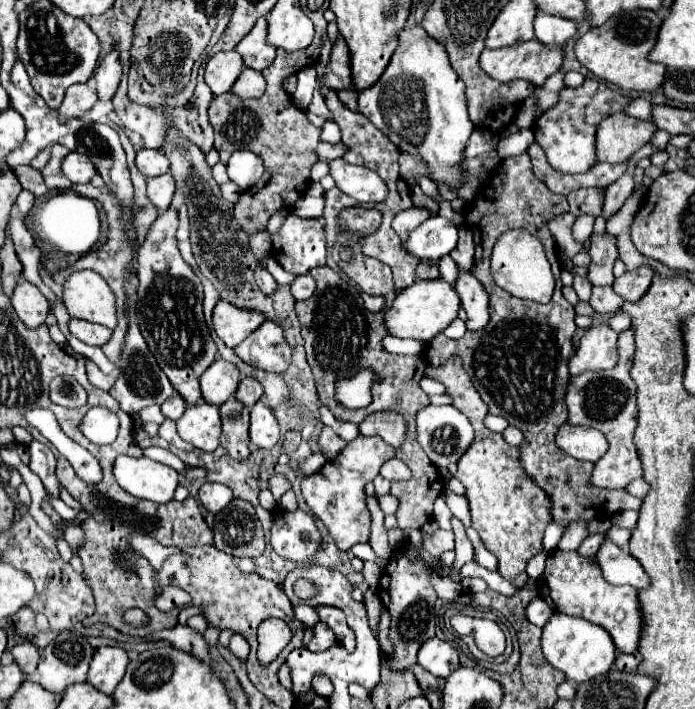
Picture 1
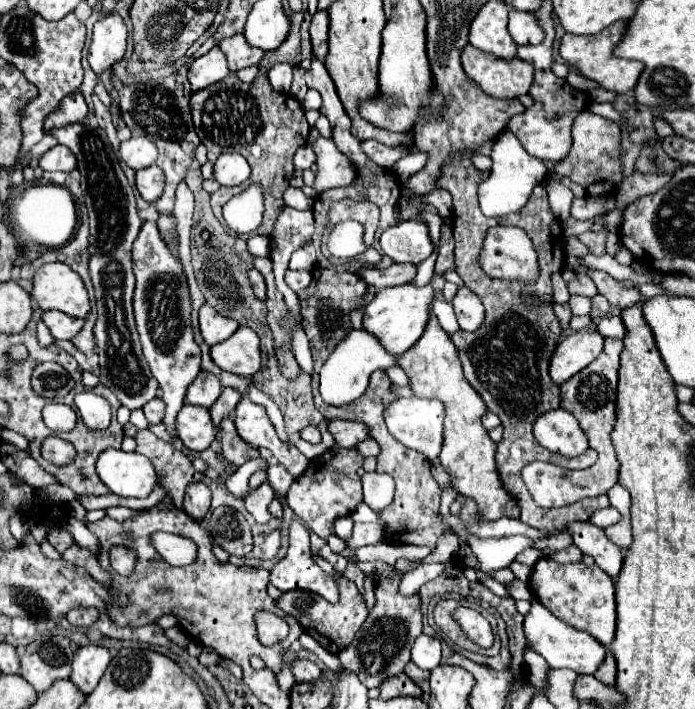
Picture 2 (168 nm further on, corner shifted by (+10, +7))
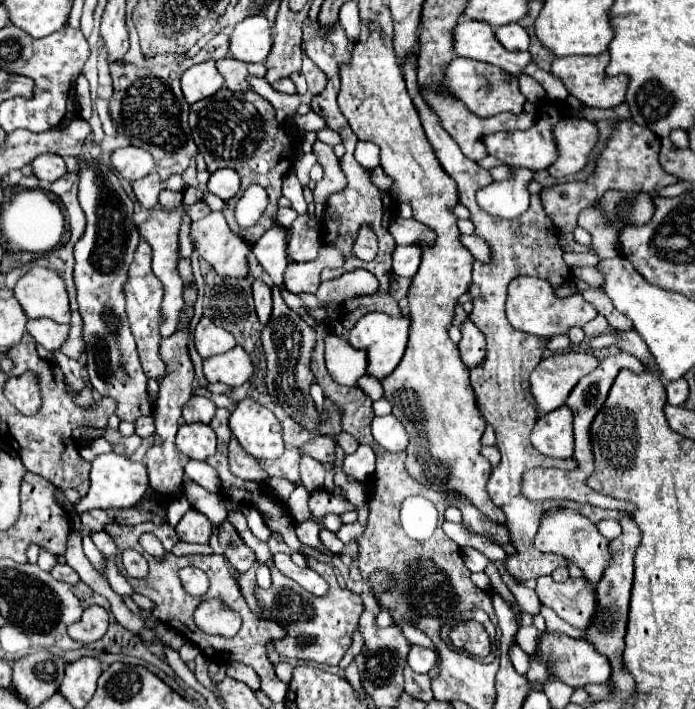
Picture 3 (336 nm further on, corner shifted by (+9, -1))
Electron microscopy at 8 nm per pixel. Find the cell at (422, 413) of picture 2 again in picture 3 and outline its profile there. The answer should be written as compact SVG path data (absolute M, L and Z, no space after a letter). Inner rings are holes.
M377 416L371 422L373 438L389 452L403 452L407 448L407 430L405 426L393 416Z

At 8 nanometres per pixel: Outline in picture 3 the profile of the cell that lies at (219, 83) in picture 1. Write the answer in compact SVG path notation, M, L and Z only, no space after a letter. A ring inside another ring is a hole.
M207 60L203 64L195 64L181 76L181 88L185 100L189 104L213 96L219 88L223 88L223 76L219 74L215 60Z

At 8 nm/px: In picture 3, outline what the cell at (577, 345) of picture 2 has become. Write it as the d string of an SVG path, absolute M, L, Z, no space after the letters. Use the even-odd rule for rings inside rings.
M559 352L539 362L531 374L531 394L537 402L537 410L547 414L565 404L565 398L575 384L599 366L599 358L593 352Z

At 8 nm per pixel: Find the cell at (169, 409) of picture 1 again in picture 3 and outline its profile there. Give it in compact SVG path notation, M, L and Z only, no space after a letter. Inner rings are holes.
M153 414L137 418L137 422L135 422L135 434L141 436L141 438L149 438L151 434L155 434L155 418L153 418Z

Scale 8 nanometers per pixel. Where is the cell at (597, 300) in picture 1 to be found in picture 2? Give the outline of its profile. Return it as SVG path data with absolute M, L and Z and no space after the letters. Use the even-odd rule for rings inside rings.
M594 296L592 298L592 310L590 310L590 318L592 320L598 320L598 318L602 318L602 316L606 316L610 312L610 304L608 304L608 300L604 298L604 296Z

